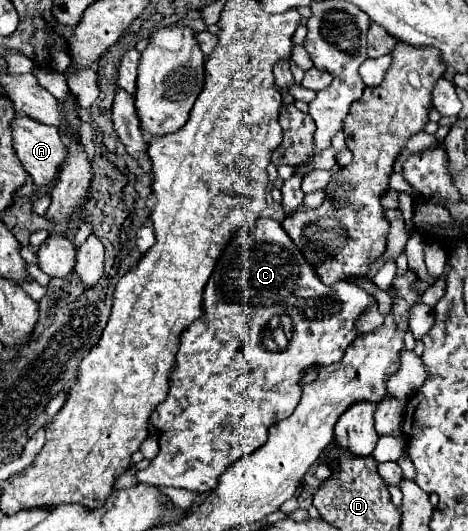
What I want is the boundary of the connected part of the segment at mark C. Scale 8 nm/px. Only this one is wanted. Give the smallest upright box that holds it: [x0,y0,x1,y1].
[138,217,376,493]

